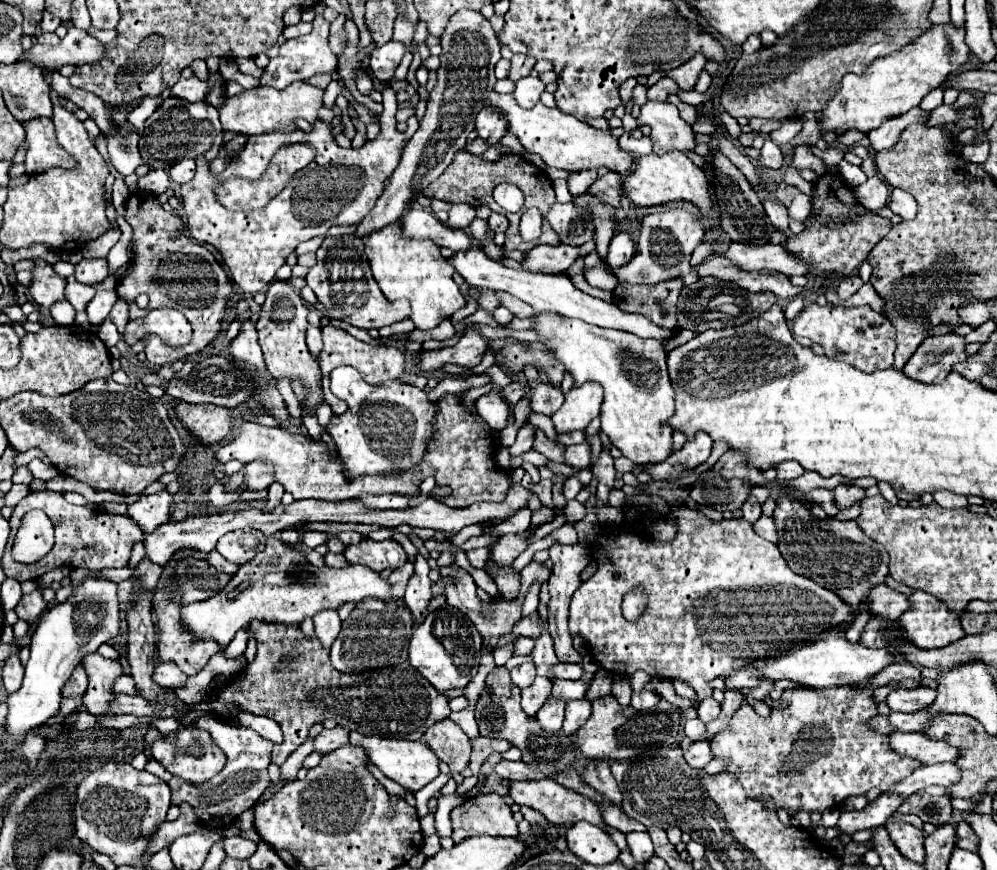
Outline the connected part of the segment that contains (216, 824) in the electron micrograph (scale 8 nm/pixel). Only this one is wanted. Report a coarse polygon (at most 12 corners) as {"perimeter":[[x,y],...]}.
{"perimeter":[[197,718],[227,756],[201,786],[169,780],[205,826],[225,828],[269,786],[273,742]]}

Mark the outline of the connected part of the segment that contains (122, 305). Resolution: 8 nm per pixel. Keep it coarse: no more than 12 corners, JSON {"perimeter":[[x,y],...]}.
{"perimeter":[[117,300],[111,310],[119,334],[123,334],[129,322],[127,302]]}

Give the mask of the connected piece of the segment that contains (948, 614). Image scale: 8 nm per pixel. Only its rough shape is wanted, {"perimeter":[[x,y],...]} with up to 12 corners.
{"perimeter":[[923,590],[897,620],[911,644],[931,650],[965,636],[961,618]]}

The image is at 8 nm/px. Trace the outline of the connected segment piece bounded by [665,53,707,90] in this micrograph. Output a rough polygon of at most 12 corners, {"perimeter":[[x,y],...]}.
{"perimeter":[[696,53],[689,62],[665,72],[683,90],[693,90],[707,60]]}

